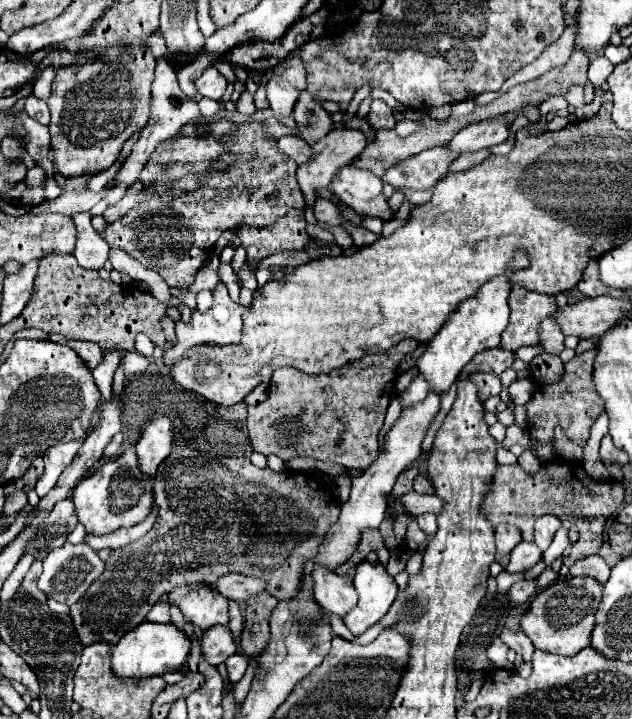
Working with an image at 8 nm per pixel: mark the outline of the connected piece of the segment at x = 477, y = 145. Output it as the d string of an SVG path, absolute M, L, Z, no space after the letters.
M498 116L462 128L460 132L454 134L450 142L444 144L444 148L456 154L466 154L466 152L478 152L490 148L494 144L502 144L506 142L506 138L508 138L508 124L504 116Z

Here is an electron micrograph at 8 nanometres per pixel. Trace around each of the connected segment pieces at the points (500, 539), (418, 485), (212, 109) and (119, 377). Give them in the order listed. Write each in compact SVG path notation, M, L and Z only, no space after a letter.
M508 524L496 526L496 562L506 568L508 566L508 556L520 540L522 538L520 538L518 528L508 526Z
M418 474L414 478L414 490L418 494L434 494L434 488L432 488L432 482L424 476L424 474Z
M203 98L198 102L198 107L204 117L210 117L219 111L220 103L208 98Z
M121 358L120 364L119 364L118 368L116 369L116 372L113 377L112 389L113 389L114 395L117 398L121 397L123 388L124 388L125 376L124 376L124 372L123 372L123 368L122 368L122 361L123 361L123 358Z

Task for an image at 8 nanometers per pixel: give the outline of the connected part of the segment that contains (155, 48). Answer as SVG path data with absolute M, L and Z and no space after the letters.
M155 32L147 38L146 47L152 51L155 58L167 55L165 40L159 32Z

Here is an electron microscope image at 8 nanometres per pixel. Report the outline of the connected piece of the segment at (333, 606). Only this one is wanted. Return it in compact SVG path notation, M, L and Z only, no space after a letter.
M314 564L312 568L312 588L314 600L326 610L336 616L344 616L356 604L356 592L348 578L334 574L322 564Z

